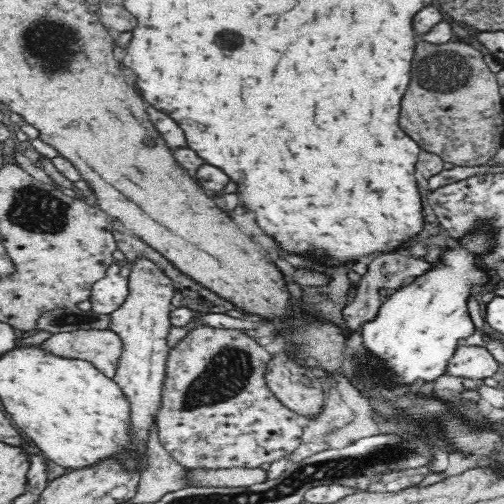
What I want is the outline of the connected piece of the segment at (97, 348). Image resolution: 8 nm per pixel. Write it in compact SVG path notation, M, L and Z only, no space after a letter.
M110 328L76 330L50 336L42 342L40 350L64 360L90 362L90 366L114 380L122 358L122 340Z

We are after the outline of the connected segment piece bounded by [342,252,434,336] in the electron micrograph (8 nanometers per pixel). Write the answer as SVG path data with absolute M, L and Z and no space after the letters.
M384 252L384 254L378 254L376 258L370 258L366 274L362 276L362 280L358 284L358 292L354 296L354 302L348 304L342 310L344 322L350 328L350 336L356 334L356 332L362 332L364 324L376 320L376 316L380 314L380 308L382 308L382 302L384 302L384 298L378 294L382 288L400 290L406 282L410 282L414 278L420 278L422 274L428 274L432 268L434 268L434 264L430 264L426 260L414 260L414 258L410 258L410 256L402 254L402 252Z

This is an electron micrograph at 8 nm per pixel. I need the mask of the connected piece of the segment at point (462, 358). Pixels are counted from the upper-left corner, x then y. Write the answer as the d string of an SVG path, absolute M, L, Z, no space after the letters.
M460 346L448 364L448 374L464 378L492 378L500 364L494 356L480 346Z

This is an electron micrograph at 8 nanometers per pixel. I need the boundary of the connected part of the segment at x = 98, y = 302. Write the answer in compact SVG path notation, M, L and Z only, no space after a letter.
M110 270L106 278L98 280L92 288L92 312L94 314L112 314L118 310L128 296L128 280L118 274L118 270Z

